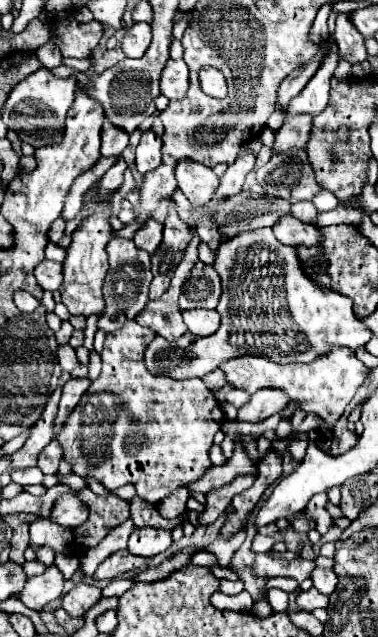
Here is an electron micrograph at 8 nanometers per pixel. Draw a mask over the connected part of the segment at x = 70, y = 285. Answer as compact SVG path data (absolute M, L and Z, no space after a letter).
M91 189L85 199L83 205L91 211L89 217L85 217L79 225L79 229L75 229L73 233L73 243L67 247L67 257L63 261L63 285L59 289L61 293L61 301L63 305L69 309L71 315L83 315L83 317L91 317L91 315L101 315L105 309L105 299L101 293L105 275L109 271L109 263L107 263L107 243L113 237L113 229L109 225L109 215L107 209L111 207L109 203L99 203L95 201L97 193L95 189Z

